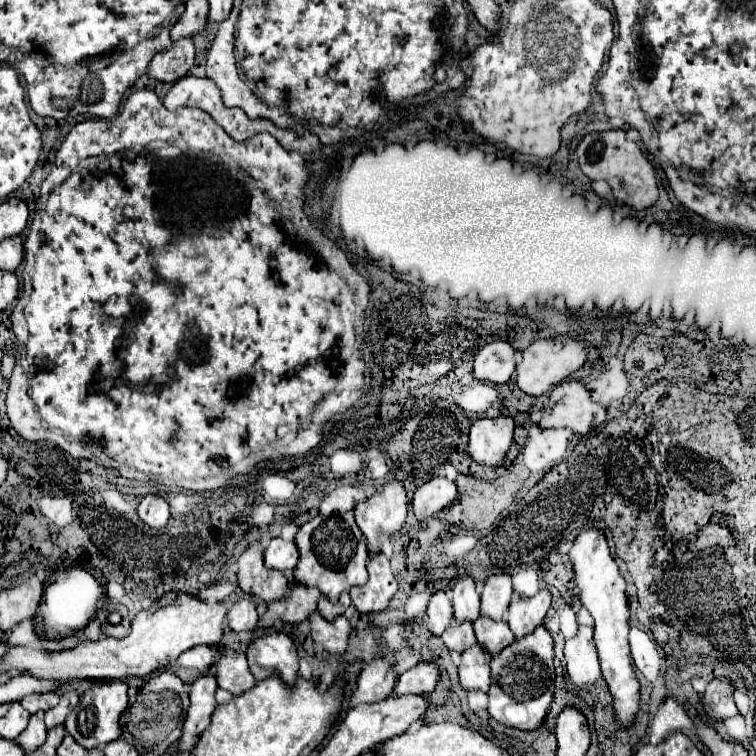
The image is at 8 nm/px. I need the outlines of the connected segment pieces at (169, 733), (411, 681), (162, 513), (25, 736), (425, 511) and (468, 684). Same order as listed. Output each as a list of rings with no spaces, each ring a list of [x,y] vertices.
[[[162,672],[154,678],[150,678],[144,688],[138,692],[136,702],[126,710],[126,728],[134,736],[136,750],[142,752],[156,752],[164,754],[182,734],[186,710],[190,706],[188,698],[188,686],[174,674]]]
[[[420,662],[418,666],[400,674],[400,680],[392,694],[412,694],[412,692],[432,692],[440,678],[440,668],[434,662]]]
[[[146,494],[140,498],[138,516],[150,528],[164,528],[170,518],[170,506],[160,494]]]
[[[36,712],[30,716],[30,724],[26,730],[16,738],[16,742],[24,748],[24,752],[32,752],[34,748],[42,746],[46,740],[46,724],[44,724],[44,712]]]
[[[434,476],[430,478],[426,484],[422,484],[416,492],[414,492],[414,514],[418,520],[424,520],[432,514],[438,514],[440,510],[444,510],[454,498],[456,498],[456,484],[448,478],[440,478]]]
[[[480,644],[474,648],[468,648],[468,652],[462,652],[458,674],[460,684],[464,690],[482,690],[488,692],[490,688],[490,652],[484,652]]]

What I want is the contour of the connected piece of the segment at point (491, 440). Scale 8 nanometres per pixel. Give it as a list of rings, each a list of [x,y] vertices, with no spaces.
[[[496,416],[476,420],[470,428],[468,452],[480,464],[502,464],[514,434],[514,420],[510,416]]]

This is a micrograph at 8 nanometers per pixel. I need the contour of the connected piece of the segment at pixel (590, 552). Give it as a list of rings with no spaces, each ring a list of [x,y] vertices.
[[[592,528],[586,532],[580,532],[570,550],[568,556],[574,566],[574,578],[576,588],[580,590],[580,602],[594,618],[594,644],[598,648],[602,676],[608,682],[608,688],[614,696],[614,708],[616,708],[616,720],[620,726],[626,726],[634,720],[634,714],[638,712],[638,680],[632,670],[630,662],[630,648],[628,648],[628,602],[626,602],[626,582],[618,572],[616,562],[610,556],[610,548],[606,544],[606,536],[600,528]]]

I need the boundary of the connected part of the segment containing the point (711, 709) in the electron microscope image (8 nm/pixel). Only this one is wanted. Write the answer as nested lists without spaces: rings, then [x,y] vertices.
[[[714,678],[704,694],[704,710],[708,716],[724,720],[738,714],[736,702],[734,702],[734,686],[728,678]]]

